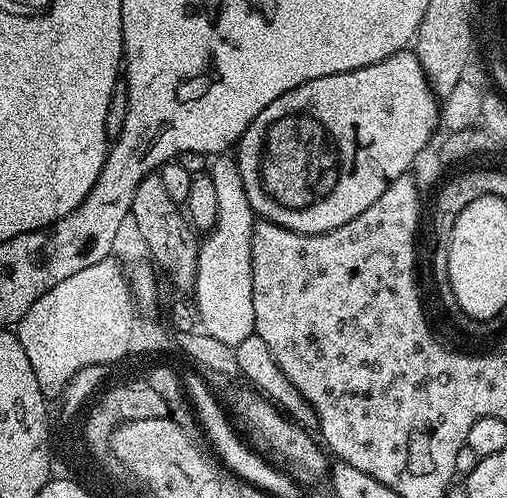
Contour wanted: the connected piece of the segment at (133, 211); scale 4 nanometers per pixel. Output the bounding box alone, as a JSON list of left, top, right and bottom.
[130,173,200,292]

